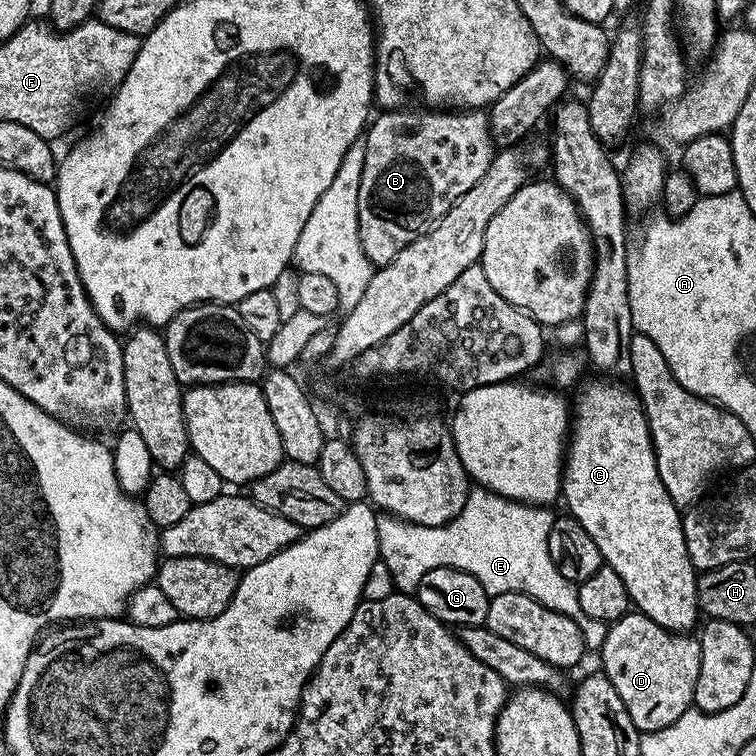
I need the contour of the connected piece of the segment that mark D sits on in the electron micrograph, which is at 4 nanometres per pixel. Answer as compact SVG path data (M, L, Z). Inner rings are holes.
M630 610L622 619L611 621L598 656L604 663L603 675L608 676L614 690L618 690L618 698L622 698L622 703L626 705L630 722L634 722L641 734L657 732L670 726L670 722L674 722L686 709L693 707L694 686L698 682L700 669L700 642L695 635L667 632L665 628L658 626L658 622L646 618L641 612Z

